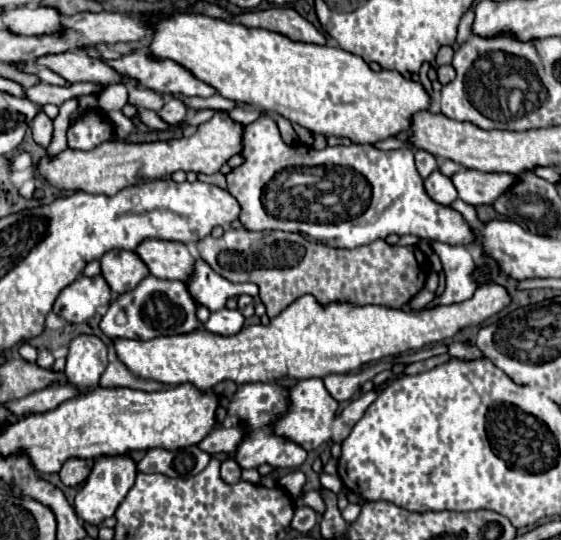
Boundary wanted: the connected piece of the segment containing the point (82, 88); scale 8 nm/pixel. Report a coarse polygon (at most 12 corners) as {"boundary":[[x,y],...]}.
{"boundary":[[39,82],[23,92],[35,104],[61,106],[81,94],[99,96],[105,86]]}

